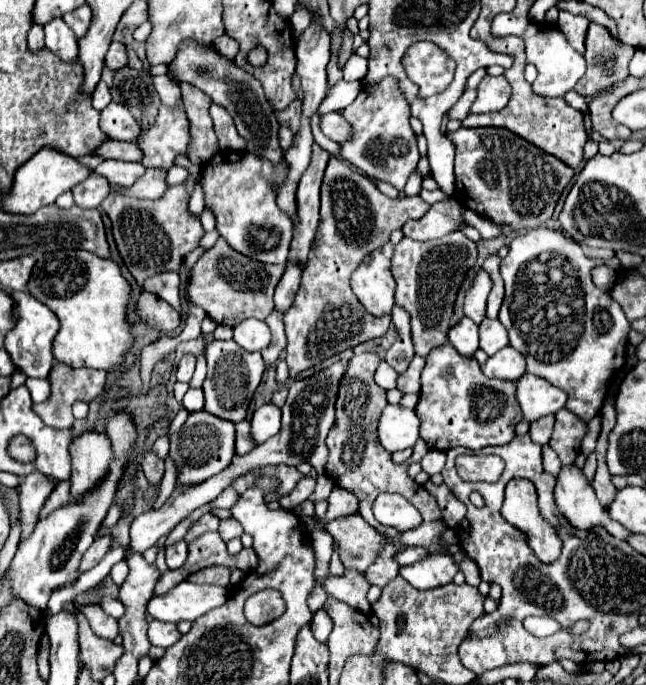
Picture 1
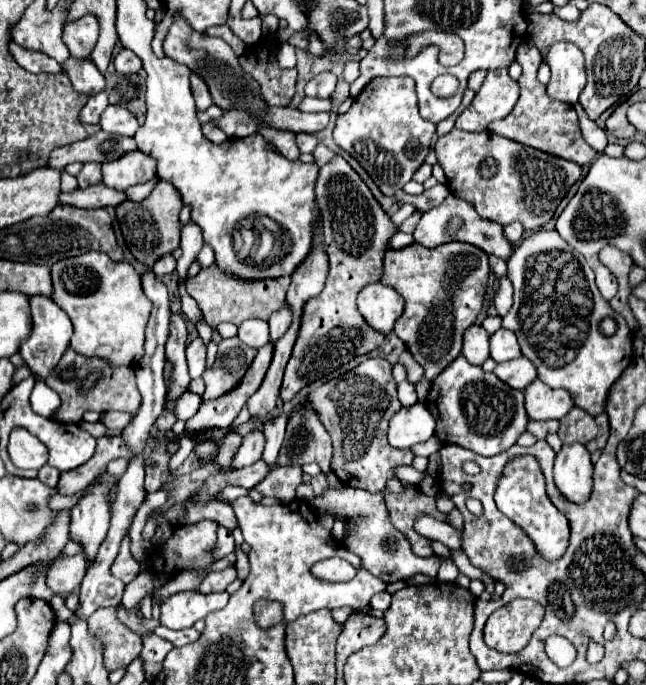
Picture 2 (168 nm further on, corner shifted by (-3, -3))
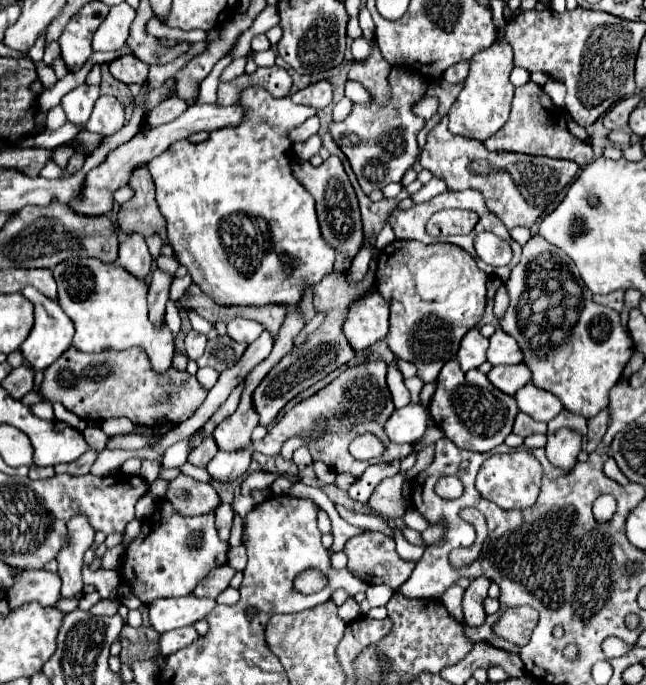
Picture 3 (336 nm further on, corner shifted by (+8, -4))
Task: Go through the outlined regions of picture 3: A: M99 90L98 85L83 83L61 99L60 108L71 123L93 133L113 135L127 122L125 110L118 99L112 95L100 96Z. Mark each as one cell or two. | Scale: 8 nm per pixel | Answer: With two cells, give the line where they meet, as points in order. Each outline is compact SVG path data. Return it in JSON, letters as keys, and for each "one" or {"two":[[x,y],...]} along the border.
{"A":{"two":[[99,95],[94,101],[94,105],[83,127]]}}

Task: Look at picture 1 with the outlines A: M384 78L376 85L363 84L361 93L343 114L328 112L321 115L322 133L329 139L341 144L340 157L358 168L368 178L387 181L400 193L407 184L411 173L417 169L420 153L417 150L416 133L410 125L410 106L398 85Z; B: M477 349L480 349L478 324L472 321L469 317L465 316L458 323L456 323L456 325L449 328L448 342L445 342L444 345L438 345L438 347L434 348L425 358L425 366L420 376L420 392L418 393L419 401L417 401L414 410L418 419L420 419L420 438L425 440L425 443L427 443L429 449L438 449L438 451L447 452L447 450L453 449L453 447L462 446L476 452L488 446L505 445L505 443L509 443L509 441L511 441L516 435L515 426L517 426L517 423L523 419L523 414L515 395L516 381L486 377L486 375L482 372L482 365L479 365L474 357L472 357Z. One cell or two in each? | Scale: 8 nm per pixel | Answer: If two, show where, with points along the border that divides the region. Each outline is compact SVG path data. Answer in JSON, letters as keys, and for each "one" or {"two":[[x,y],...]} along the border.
{"A":{"two":[[342,114],[350,126],[350,137],[341,144]]},"B":{"two":[[448,342],[459,353],[471,357]]}}

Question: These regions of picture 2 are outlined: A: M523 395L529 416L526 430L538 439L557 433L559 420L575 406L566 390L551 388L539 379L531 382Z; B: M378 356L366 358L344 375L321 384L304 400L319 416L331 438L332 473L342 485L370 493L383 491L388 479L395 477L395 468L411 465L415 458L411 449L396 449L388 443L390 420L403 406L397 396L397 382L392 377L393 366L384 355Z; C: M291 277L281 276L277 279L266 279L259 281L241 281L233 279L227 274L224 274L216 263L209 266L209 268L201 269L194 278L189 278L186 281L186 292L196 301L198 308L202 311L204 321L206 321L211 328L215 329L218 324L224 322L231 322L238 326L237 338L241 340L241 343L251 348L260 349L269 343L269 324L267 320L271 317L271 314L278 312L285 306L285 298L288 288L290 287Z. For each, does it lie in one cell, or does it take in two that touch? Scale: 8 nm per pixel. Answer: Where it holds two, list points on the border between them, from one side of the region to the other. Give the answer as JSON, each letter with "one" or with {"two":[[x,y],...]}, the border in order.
{"A":{"two":[[529,419],[556,419],[558,421]]},"B":"one","C":{"two":[[266,321],[259,318],[248,318],[238,326]]}}

